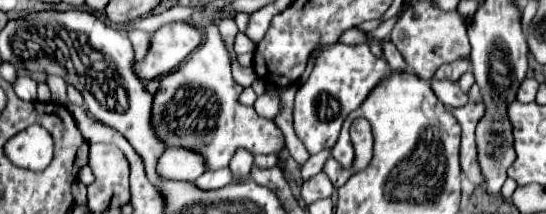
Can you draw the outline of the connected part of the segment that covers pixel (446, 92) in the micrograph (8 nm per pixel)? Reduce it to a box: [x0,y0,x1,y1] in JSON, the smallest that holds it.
[431,79,467,107]

